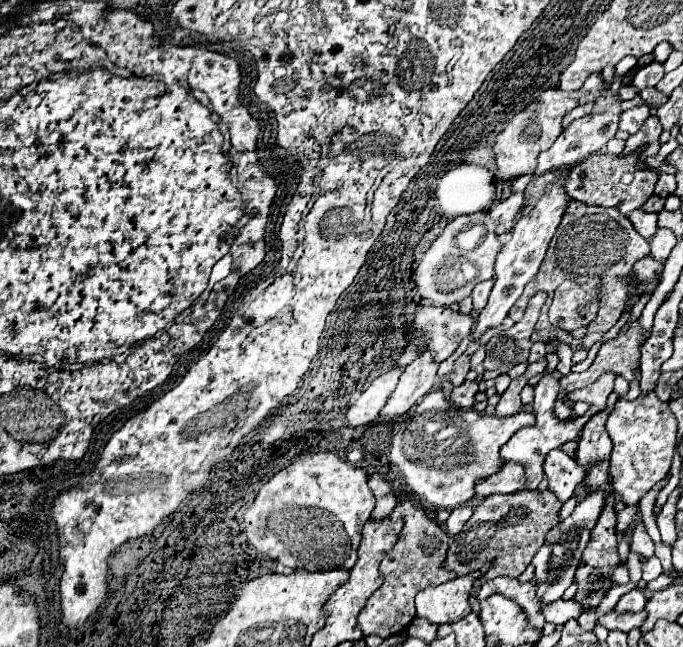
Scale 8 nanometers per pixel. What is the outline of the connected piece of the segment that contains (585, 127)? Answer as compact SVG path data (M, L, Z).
M603 88L601 96L595 100L595 114L589 114L589 116L583 116L583 118L571 122L571 124L561 132L561 136L553 142L553 146L551 146L549 150L545 150L545 152L539 154L539 158L537 158L537 168L535 168L535 172L533 172L533 178L545 174L547 170L557 170L557 168L561 168L563 164L575 164L575 162L591 156L593 152L599 152L599 150L615 136L615 132L617 132L617 118L619 118L619 114L621 114L621 108L615 106L615 108L609 110L609 112L599 112L599 110L607 110L607 108L611 108L613 104L619 104L619 102L621 102L619 96L611 96L609 88Z

